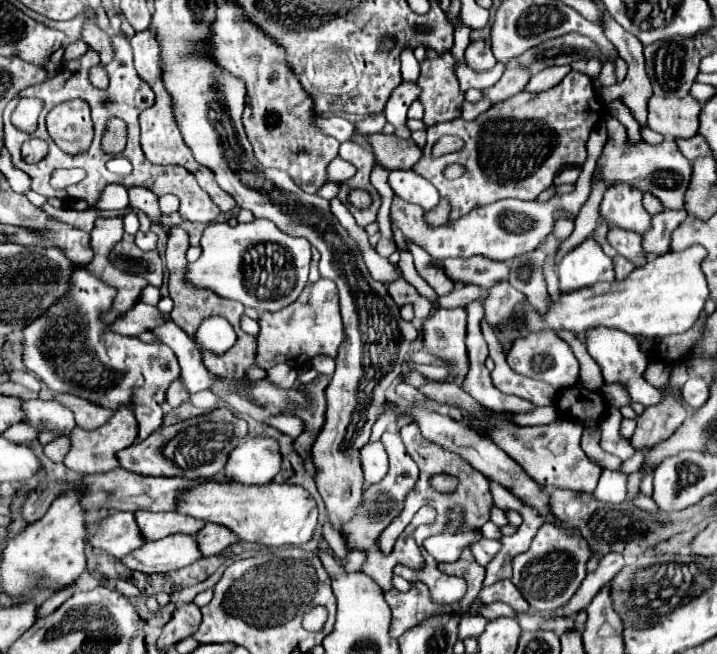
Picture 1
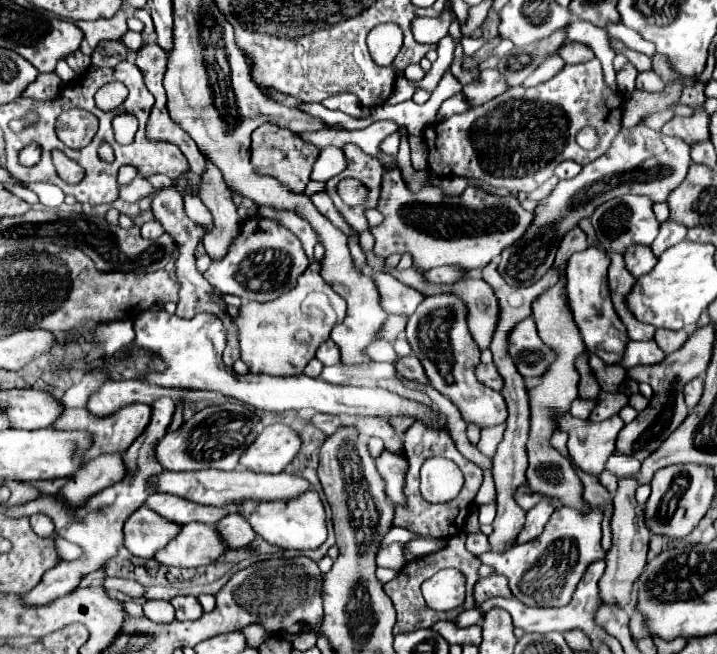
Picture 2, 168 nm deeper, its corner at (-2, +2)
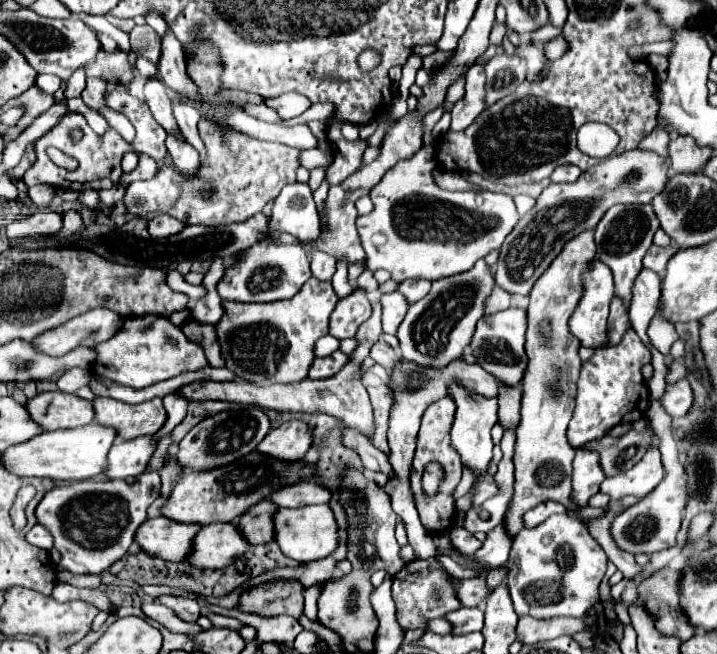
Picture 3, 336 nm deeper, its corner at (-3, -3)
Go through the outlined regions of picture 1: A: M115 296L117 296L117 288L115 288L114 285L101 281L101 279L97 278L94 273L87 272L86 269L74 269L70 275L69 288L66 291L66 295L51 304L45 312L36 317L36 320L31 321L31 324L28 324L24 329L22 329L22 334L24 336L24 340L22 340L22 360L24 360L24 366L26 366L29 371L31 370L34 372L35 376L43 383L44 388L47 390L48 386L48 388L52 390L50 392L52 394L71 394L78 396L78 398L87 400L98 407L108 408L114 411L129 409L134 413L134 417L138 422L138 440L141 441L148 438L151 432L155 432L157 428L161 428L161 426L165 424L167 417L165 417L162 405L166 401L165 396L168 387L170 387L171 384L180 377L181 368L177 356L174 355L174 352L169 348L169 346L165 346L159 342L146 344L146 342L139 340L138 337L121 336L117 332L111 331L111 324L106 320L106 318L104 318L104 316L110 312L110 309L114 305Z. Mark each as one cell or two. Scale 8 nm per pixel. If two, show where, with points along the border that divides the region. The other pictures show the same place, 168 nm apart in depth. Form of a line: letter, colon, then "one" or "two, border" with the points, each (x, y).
A: one

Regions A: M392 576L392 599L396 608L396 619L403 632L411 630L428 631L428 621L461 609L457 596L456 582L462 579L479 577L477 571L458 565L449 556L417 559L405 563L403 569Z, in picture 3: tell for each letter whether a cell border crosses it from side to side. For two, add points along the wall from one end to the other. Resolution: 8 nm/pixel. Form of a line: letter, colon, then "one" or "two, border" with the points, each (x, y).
A: two, border (436, 557), (446, 569), (457, 580)

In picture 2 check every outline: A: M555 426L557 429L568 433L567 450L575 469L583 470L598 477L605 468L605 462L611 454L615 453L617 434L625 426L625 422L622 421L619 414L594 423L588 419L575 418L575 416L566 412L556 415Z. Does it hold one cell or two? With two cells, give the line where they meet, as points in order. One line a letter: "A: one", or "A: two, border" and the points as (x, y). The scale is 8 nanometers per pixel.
A: one

